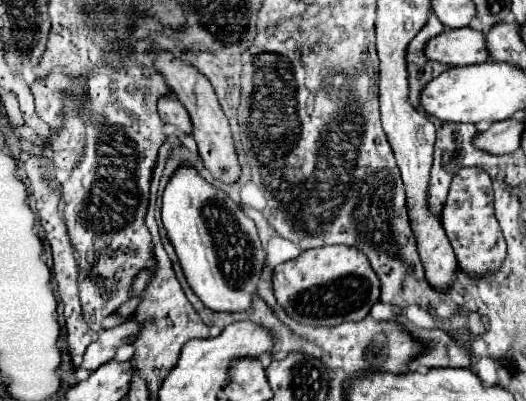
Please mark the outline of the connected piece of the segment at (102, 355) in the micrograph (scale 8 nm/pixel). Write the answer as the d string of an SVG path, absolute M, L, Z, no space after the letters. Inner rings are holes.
M127 320L115 328L109 328L109 330L103 330L101 336L97 338L97 342L93 342L85 356L83 356L83 362L79 368L85 368L85 370L97 370L101 364L109 362L115 358L115 352L119 346L125 346L125 344L131 344L131 340L137 338L139 334L139 322L135 320Z

